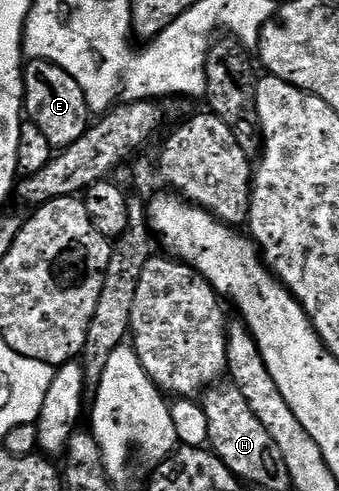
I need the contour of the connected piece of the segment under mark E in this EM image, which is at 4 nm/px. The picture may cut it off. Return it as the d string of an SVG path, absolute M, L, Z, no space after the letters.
M30 60L23 69L25 75L25 103L23 113L26 118L43 135L47 135L47 143L53 145L54 150L66 149L75 143L91 124L91 114L87 107L87 99L83 95L83 87L63 67L50 61Z

